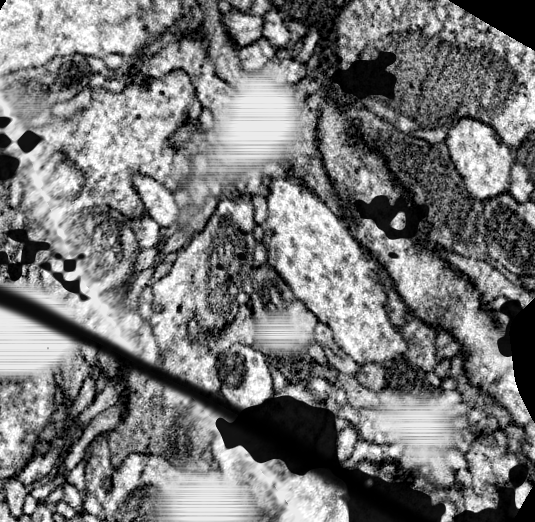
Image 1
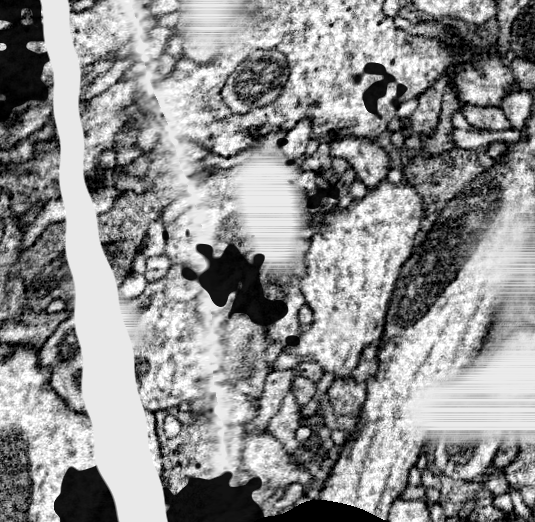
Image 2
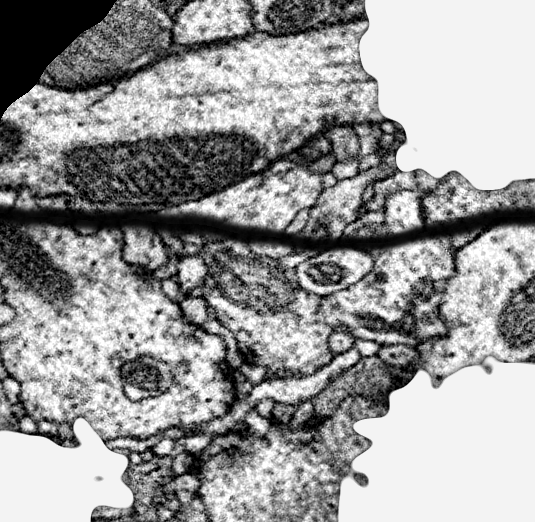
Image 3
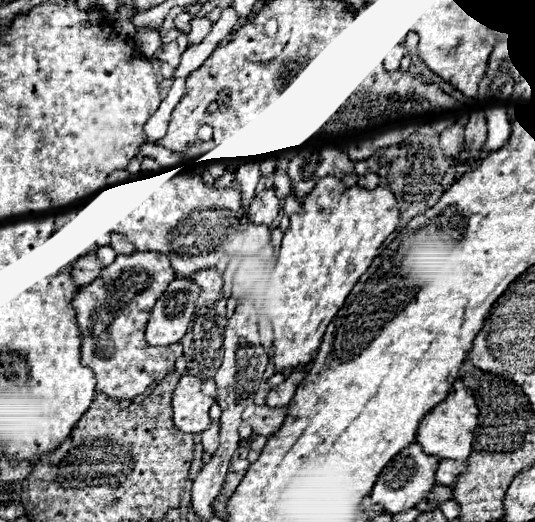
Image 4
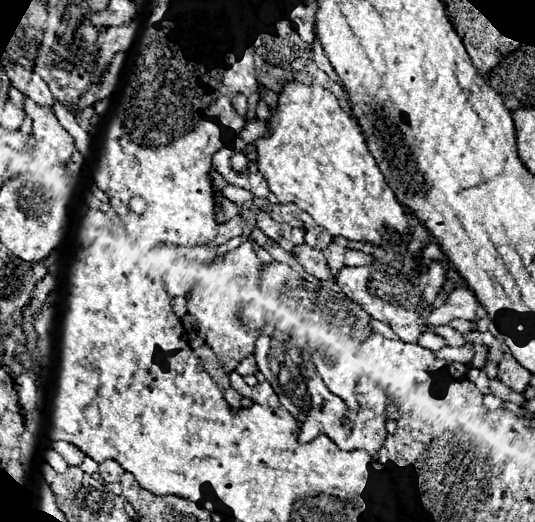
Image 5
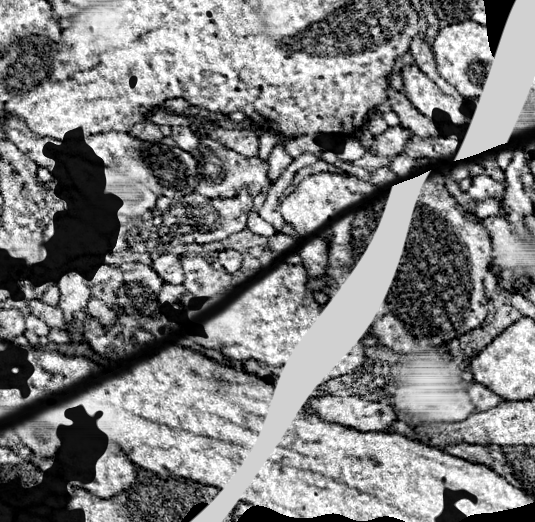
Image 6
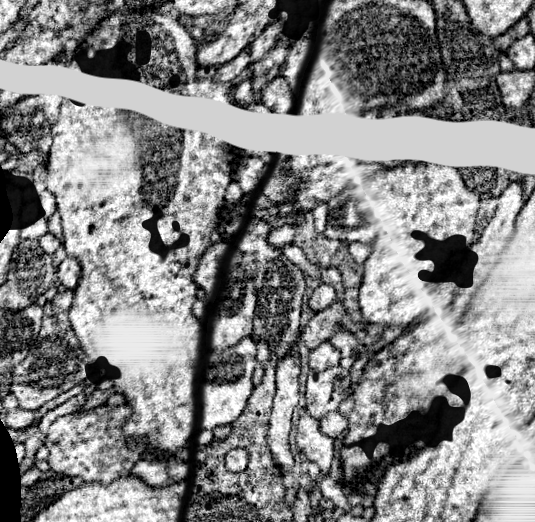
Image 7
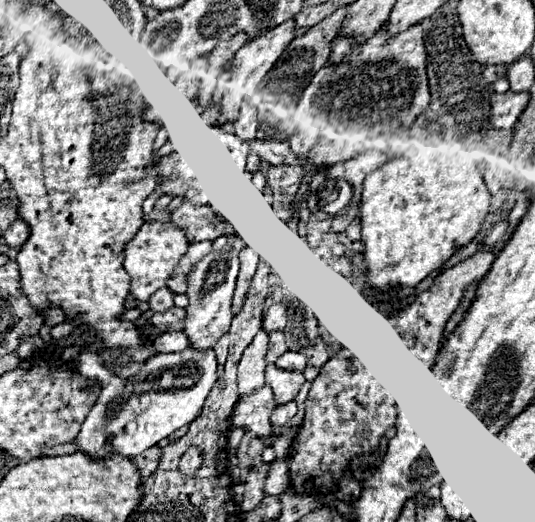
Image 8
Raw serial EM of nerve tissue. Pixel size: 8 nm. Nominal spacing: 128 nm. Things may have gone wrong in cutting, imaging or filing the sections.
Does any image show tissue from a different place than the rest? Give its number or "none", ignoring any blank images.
none

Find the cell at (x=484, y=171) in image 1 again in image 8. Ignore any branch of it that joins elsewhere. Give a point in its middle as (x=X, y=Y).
(x=517, y=444)

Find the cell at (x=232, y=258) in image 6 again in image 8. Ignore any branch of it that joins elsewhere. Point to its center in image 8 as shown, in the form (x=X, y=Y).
(x=276, y=318)

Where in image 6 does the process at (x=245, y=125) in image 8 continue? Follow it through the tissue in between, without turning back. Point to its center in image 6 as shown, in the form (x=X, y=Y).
(x=391, y=144)

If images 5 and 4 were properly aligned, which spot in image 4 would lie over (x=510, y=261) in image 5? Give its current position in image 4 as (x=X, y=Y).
(x=316, y=449)

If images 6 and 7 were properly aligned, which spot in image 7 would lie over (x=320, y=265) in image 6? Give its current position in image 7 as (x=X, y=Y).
(x=377, y=173)

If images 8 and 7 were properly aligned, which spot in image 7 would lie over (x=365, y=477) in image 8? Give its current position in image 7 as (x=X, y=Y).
(x=406, y=491)

